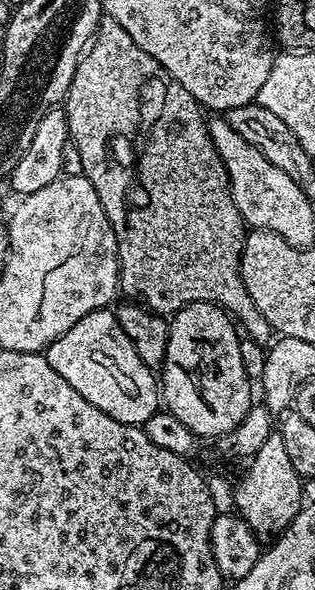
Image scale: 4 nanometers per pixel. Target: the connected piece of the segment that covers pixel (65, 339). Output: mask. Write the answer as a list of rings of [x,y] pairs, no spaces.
[[[99,308],[86,314],[86,318],[78,318],[62,338],[48,347],[46,355],[52,369],[62,374],[90,406],[98,406],[102,414],[110,414],[118,422],[143,426],[161,407],[157,373],[138,358],[138,350],[126,338],[115,311]]]

